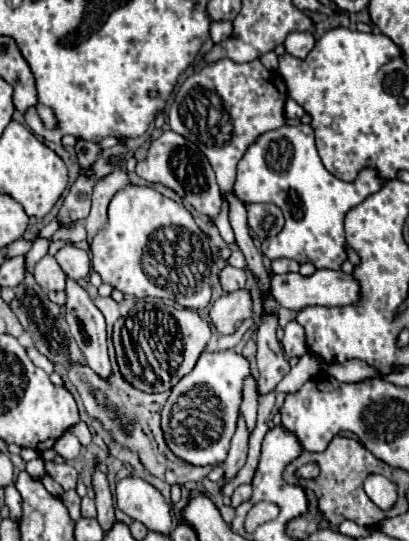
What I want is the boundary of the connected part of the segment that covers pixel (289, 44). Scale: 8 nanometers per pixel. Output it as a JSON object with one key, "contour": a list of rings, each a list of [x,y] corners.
{"contour":[[[291,32],[287,38],[285,38],[285,48],[289,54],[297,56],[297,58],[303,58],[307,56],[307,52],[311,52],[315,44],[315,38],[311,32]]]}

